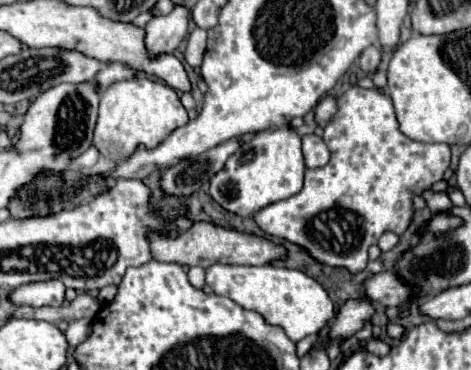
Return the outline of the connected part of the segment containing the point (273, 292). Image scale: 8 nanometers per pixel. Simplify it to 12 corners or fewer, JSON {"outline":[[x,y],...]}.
{"outline":[[212,264],[214,294],[298,342],[334,318],[300,270]]}

